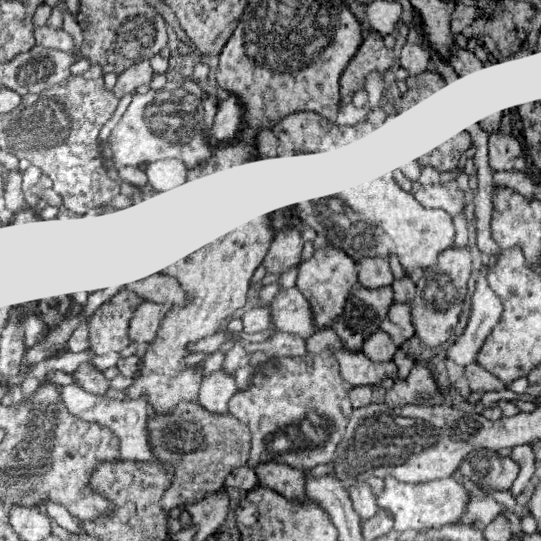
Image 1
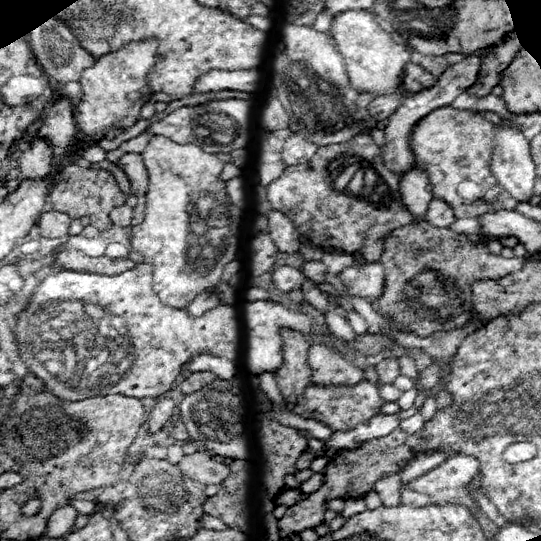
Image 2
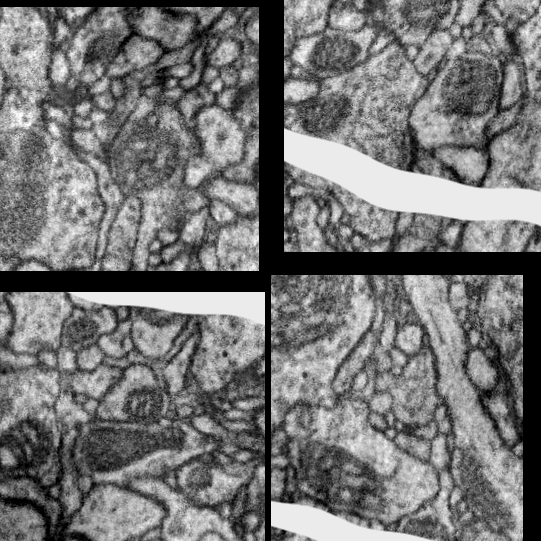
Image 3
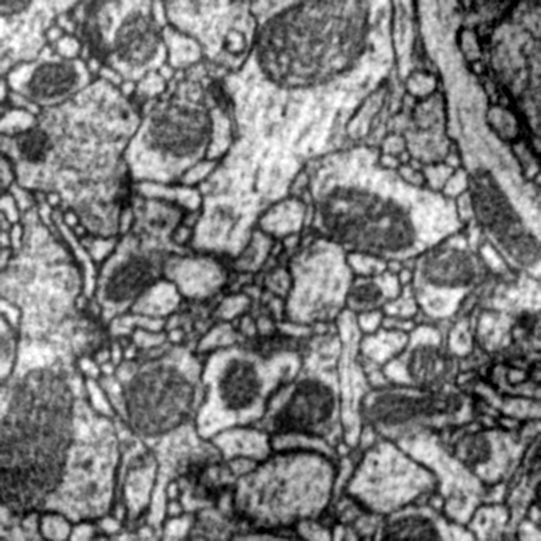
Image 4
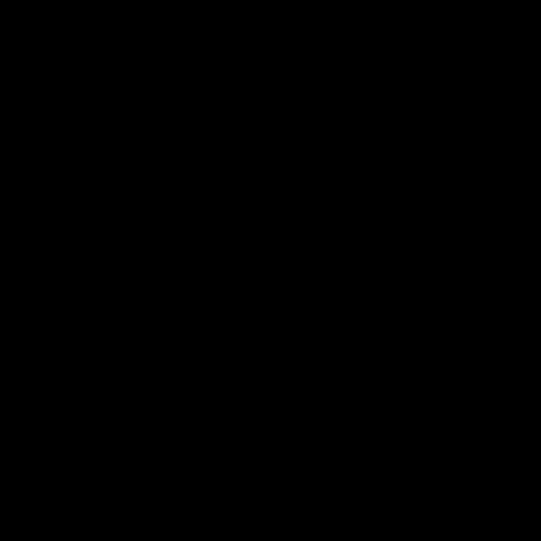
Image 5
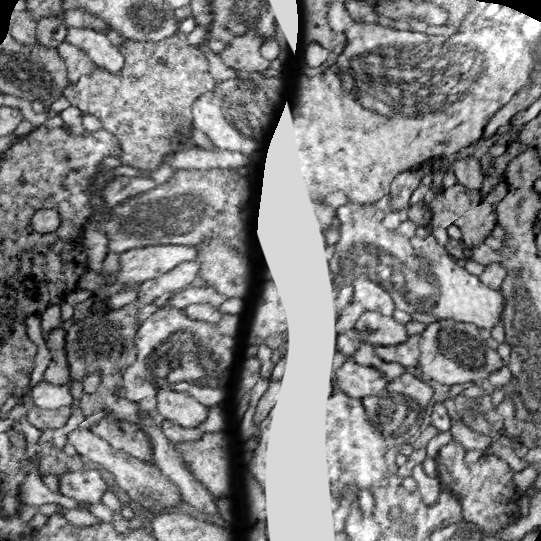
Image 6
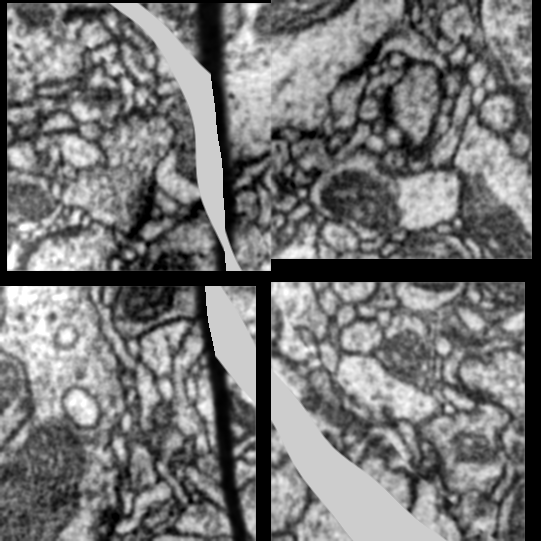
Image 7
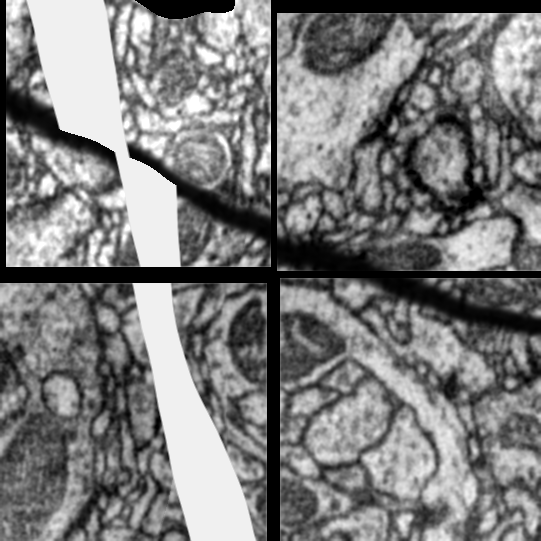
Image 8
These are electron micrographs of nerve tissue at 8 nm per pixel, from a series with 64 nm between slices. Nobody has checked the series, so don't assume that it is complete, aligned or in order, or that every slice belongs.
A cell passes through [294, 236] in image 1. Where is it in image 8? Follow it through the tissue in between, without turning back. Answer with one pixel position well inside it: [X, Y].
[304, 217]

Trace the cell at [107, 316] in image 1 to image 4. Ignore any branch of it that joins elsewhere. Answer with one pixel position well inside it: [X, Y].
[137, 262]

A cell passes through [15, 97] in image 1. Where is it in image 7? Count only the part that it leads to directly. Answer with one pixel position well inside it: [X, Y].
[82, 154]

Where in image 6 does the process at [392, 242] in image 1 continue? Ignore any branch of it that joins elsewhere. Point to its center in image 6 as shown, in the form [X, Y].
[458, 295]

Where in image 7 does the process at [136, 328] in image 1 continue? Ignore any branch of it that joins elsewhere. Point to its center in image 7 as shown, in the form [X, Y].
[157, 348]

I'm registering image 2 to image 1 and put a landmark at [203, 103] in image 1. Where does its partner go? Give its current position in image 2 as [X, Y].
[195, 389]

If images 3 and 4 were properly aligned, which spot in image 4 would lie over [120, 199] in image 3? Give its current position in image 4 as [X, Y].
[136, 446]

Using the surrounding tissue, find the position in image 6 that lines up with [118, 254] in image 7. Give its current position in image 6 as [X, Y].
[122, 168]

